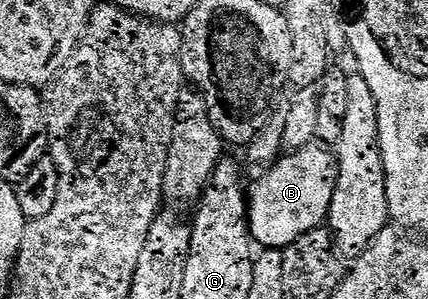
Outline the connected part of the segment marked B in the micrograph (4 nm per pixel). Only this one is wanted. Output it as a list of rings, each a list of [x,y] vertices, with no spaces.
[[[317,144],[286,153],[266,172],[256,179],[261,190],[257,191],[257,211],[248,211],[247,229],[257,230],[252,238],[256,245],[279,252],[299,236],[326,225],[331,200],[337,183],[337,160],[332,149],[324,150]]]

